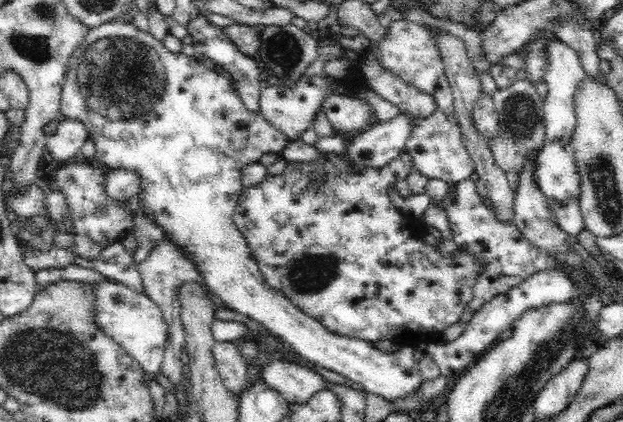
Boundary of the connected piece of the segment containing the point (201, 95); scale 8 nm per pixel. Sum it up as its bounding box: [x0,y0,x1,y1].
[60,20,424,402]

